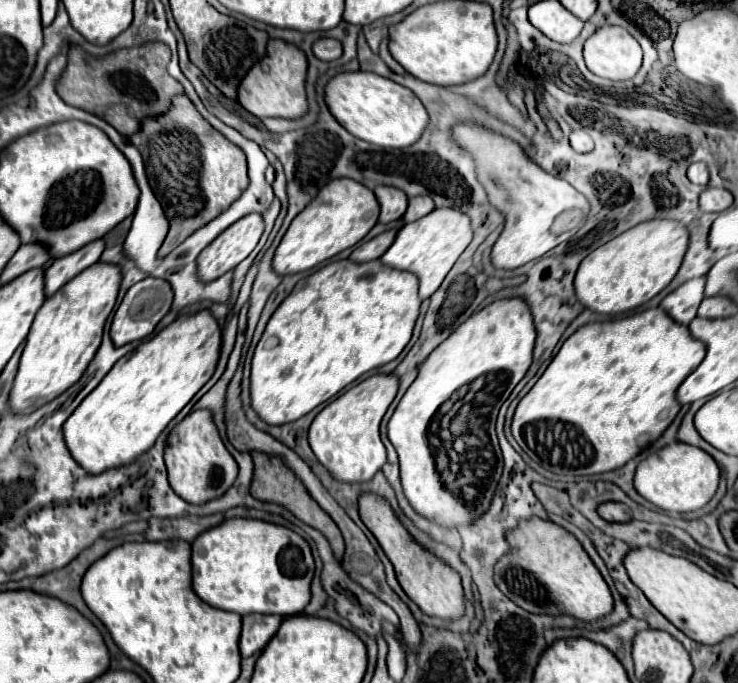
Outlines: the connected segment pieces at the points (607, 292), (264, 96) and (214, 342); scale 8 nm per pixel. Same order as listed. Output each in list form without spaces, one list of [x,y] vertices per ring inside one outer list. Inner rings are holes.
[[[647,221],[589,253],[575,275],[575,295],[583,307],[615,315],[641,307],[661,293],[677,275],[689,247],[687,227],[679,221]]]
[[[271,39],[267,45],[267,57],[251,67],[247,79],[239,85],[237,101],[255,117],[281,117],[281,119],[299,119],[309,111],[307,93],[305,93],[305,77],[307,77],[307,57],[305,53],[281,39]]]
[[[199,311],[191,317],[179,317],[153,339],[143,341],[133,353],[119,359],[113,369],[103,377],[103,381],[81,401],[81,405],[71,413],[63,425],[65,445],[71,457],[89,475],[101,475],[109,469],[125,467],[147,453],[165,427],[177,417],[177,413],[193,399],[193,395],[211,379],[221,347],[219,325],[207,311]]]

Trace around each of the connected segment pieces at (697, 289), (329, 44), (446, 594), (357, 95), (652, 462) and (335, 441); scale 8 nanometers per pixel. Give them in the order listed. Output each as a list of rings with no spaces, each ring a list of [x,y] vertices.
[[[705,277],[689,279],[683,287],[669,293],[661,307],[681,325],[689,325],[697,317],[697,307],[703,301],[703,289],[705,289]]]
[[[319,39],[313,45],[313,53],[321,61],[335,61],[341,57],[341,43],[335,39]]]
[[[363,495],[359,499],[359,513],[361,513],[361,521],[375,535],[375,539],[383,547],[385,555],[393,563],[397,581],[403,587],[405,595],[429,617],[439,617],[439,619],[447,619],[447,621],[461,619],[465,613],[461,577],[453,569],[449,569],[445,563],[435,559],[431,553],[427,553],[423,547],[419,547],[411,539],[411,535],[403,529],[403,525],[395,519],[387,501],[383,501],[381,497]]]
[[[365,71],[335,75],[325,87],[325,103],[331,109],[333,117],[351,135],[377,147],[401,149],[413,145],[415,141],[419,141],[429,123],[423,103],[415,97],[411,89]]]
[[[679,441],[643,459],[635,471],[637,493],[655,507],[673,513],[689,513],[705,507],[715,495],[717,485],[719,485],[719,465],[715,463],[715,459],[699,447],[691,447]]]
[[[373,375],[351,387],[339,399],[329,403],[311,423],[309,445],[319,463],[341,483],[363,483],[373,479],[387,463],[385,445],[379,439],[379,423],[397,393],[395,375]]]

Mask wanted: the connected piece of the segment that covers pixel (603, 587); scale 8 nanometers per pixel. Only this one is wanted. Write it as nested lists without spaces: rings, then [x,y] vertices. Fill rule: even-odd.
[[[521,521],[507,537],[511,553],[495,565],[495,583],[515,605],[535,615],[571,615],[593,623],[613,611],[611,591],[581,543],[553,521]]]

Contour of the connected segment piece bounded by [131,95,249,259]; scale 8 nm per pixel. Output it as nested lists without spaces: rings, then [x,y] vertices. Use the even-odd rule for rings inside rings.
[[[185,95],[175,97],[171,113],[143,121],[143,129],[131,137],[131,143],[143,157],[149,185],[171,225],[159,249],[161,259],[197,229],[219,217],[247,189],[245,153],[215,131]]]

